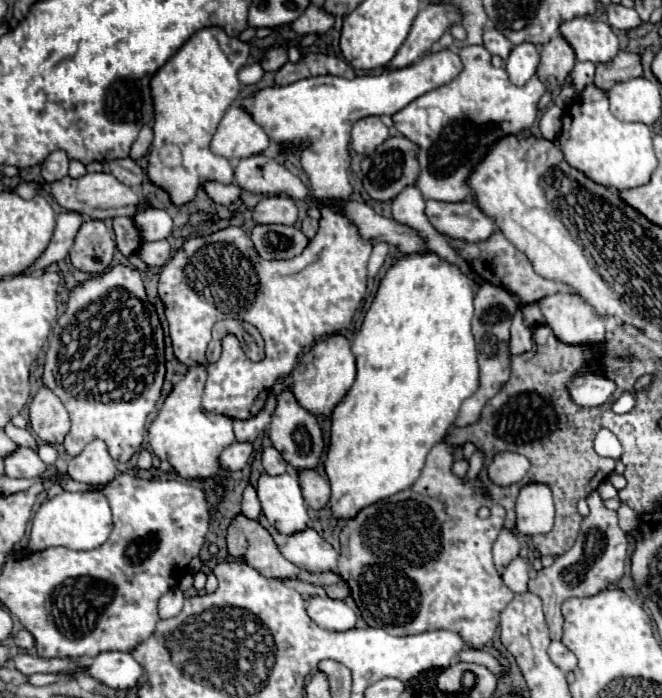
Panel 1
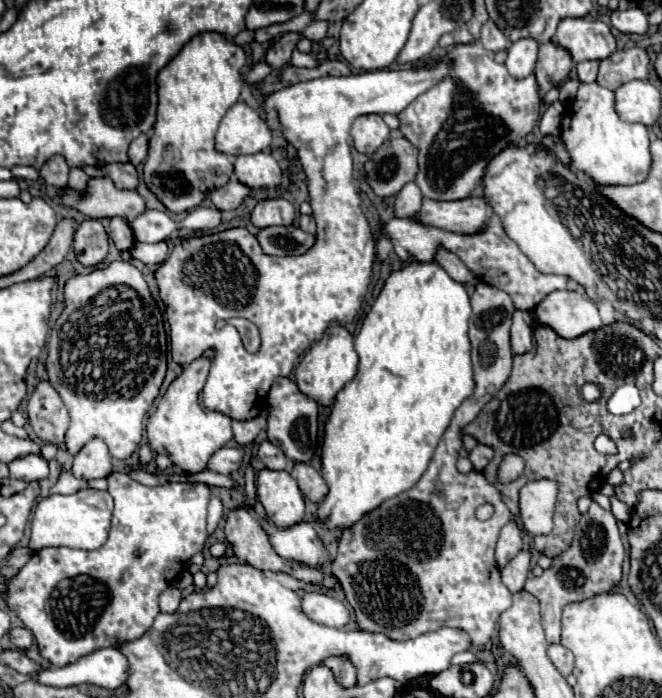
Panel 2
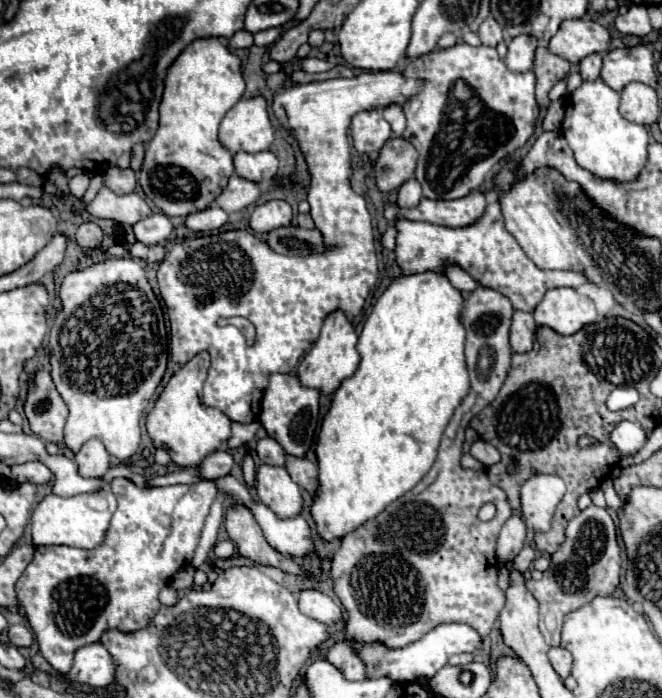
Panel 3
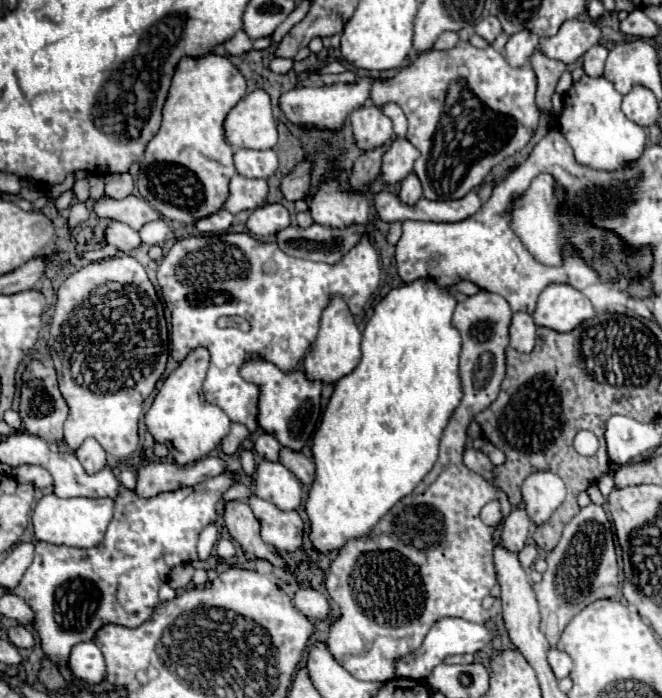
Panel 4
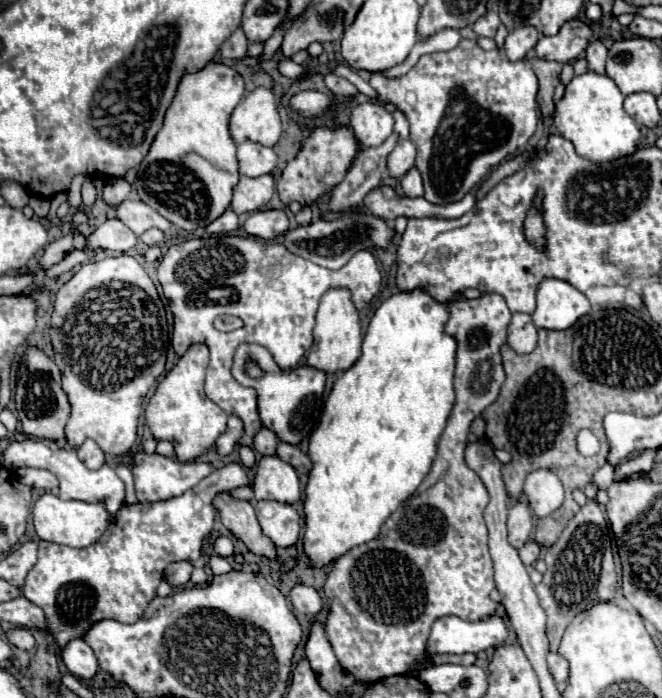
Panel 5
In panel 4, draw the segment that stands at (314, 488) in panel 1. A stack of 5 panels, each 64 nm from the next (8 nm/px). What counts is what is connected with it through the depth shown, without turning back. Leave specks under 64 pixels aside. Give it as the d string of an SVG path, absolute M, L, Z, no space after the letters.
M282 448L280 450L280 462L306 486L312 484L314 480L314 462L310 458L306 458L302 452L290 450L290 448Z

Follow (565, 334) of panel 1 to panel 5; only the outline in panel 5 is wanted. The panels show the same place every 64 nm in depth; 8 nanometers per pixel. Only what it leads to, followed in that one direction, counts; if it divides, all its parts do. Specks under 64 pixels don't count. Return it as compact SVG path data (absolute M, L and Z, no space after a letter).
M544 278L538 284L538 302L532 314L536 328L566 330L580 316L590 312L588 298L572 284L558 278Z

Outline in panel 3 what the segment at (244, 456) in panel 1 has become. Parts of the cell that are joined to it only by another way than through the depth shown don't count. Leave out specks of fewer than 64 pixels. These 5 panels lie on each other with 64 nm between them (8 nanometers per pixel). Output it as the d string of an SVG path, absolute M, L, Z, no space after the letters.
M228 450L224 452L212 452L210 456L206 456L202 460L202 464L196 466L200 478L206 478L206 480L214 480L214 478L220 478L220 476L226 476L232 468L232 454Z

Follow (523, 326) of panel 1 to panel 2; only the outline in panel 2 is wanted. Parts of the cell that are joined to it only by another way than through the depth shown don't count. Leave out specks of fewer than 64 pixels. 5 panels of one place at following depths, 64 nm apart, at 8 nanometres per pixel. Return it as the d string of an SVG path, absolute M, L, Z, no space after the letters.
M522 310L514 312L514 318L512 318L512 352L514 354L524 354L532 350L534 328L526 322L526 318L532 318L532 314Z

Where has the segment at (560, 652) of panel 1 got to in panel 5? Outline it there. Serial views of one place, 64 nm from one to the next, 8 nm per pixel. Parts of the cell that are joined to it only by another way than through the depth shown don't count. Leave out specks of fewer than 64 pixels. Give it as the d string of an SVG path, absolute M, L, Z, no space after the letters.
M548 654L548 670L556 682L564 682L568 678L568 662L560 654Z

